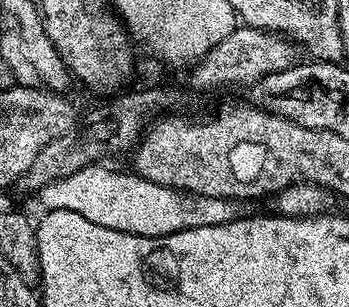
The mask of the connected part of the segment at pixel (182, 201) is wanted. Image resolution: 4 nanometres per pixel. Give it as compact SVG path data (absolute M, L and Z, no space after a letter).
M88 167L73 175L65 175L38 190L37 197L44 210L68 209L85 215L89 223L108 225L110 229L126 229L142 237L164 237L182 229L220 225L240 216L234 200L225 197L196 197L178 189L153 183L134 172L114 173L103 167Z

